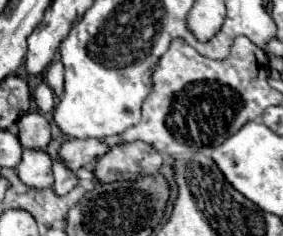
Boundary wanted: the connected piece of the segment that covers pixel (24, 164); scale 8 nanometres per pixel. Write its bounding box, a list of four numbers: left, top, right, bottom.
[17,150,53,188]

